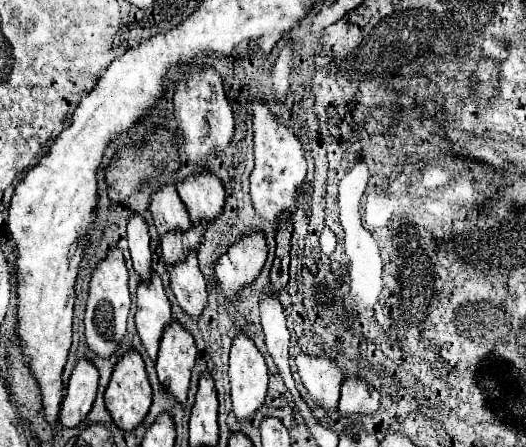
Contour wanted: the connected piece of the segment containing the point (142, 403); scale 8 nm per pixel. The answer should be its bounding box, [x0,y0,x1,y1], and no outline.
[104,351,152,431]

